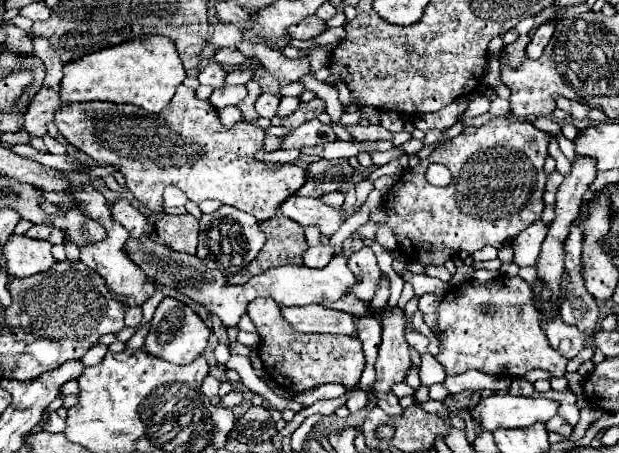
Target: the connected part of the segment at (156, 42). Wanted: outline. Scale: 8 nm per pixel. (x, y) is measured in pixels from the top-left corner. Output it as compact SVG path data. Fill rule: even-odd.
M150 36L134 38L100 52L80 56L64 64L64 76L60 80L60 102L114 102L114 104L136 104L148 112L164 110L176 88L186 78L186 70L178 56L178 50L170 38Z

